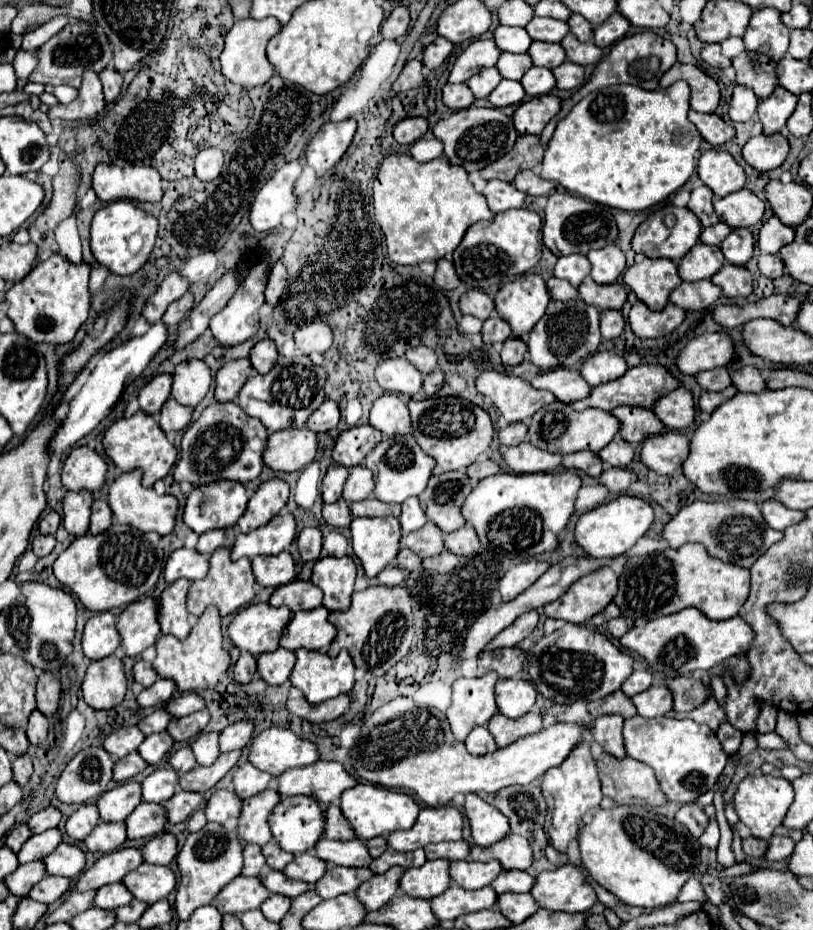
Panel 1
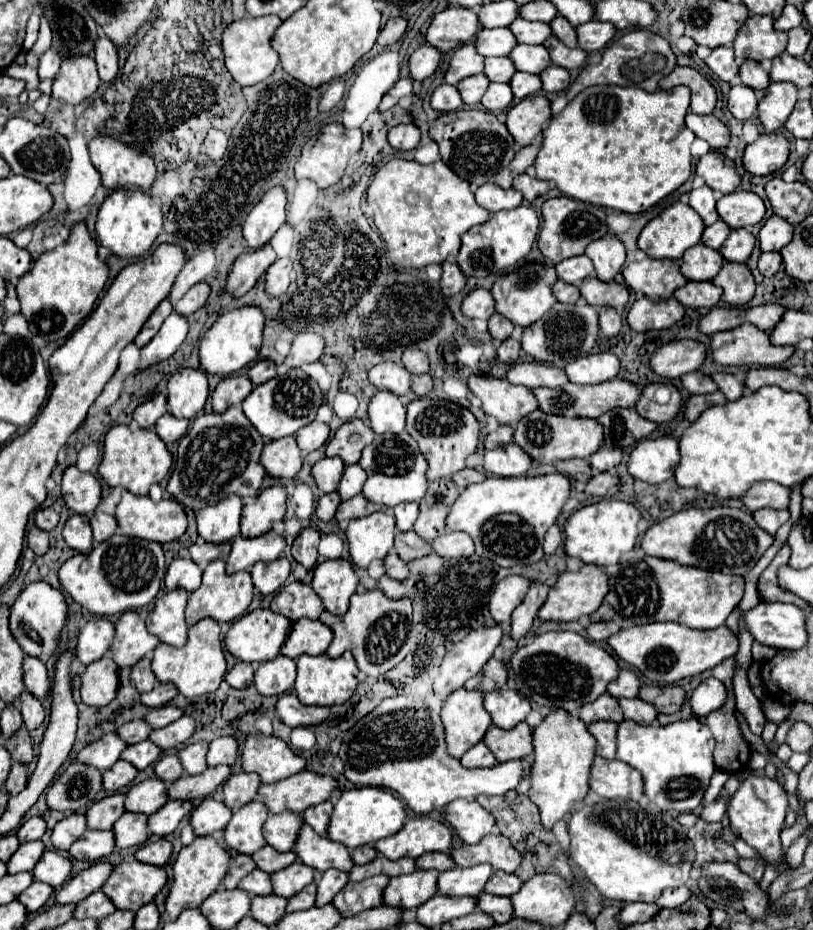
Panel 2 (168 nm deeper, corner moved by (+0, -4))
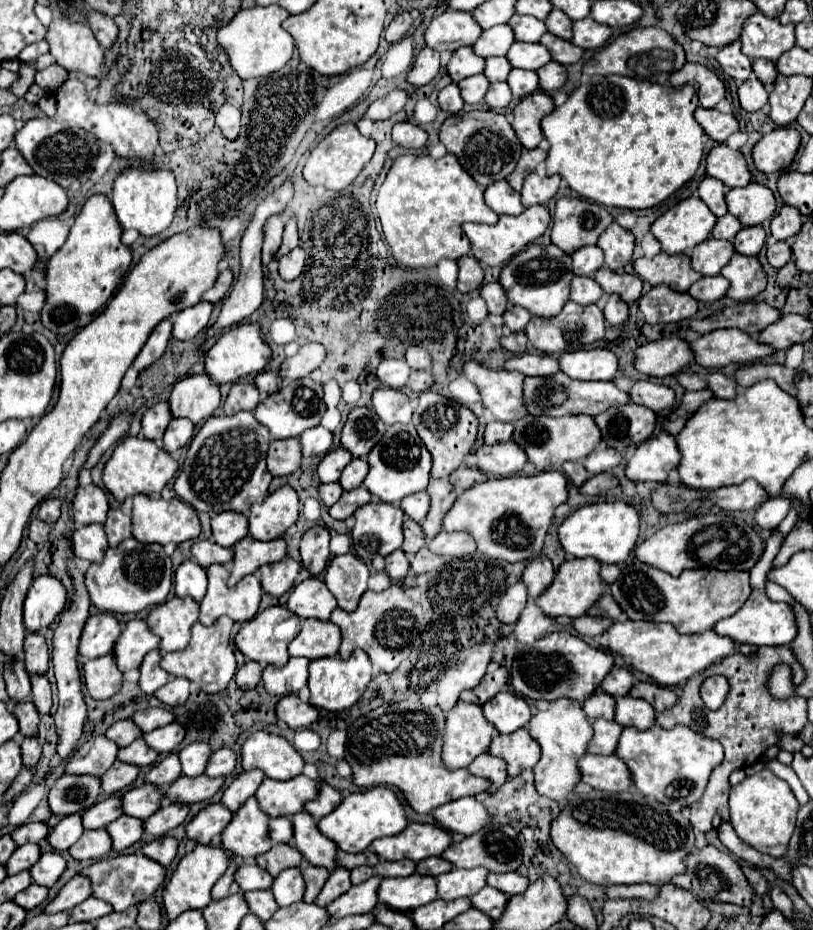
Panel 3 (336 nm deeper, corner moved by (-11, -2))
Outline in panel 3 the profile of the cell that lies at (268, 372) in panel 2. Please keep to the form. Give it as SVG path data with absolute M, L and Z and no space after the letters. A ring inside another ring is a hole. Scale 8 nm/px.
M265 370L265 372L257 374L257 378L255 378L255 386L259 390L267 392L267 394L277 392L281 388L281 382L283 382L283 378L277 372L271 372L271 370Z

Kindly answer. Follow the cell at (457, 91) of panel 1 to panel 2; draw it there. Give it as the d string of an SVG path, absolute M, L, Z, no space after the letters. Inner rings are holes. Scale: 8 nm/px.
M440 84L430 96L430 106L438 112L454 112L454 110L462 108L464 104L460 100L460 94L458 94L456 86Z

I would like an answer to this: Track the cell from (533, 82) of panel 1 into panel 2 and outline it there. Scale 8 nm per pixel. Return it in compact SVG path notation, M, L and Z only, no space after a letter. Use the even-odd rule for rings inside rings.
M514 72L514 76L510 78L508 84L510 84L512 94L514 94L516 100L534 96L534 94L538 94L542 90L540 78L536 74L526 74L526 72Z

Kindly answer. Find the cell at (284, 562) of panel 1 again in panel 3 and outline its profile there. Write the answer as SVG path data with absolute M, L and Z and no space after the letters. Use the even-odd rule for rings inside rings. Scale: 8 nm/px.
M289 556L279 562L265 564L259 568L261 586L271 596L283 596L287 590L291 590L297 572L299 572L299 562L295 562Z

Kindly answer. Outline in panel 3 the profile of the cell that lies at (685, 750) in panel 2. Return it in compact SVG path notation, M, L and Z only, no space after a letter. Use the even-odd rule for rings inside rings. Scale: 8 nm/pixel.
M629 726L621 734L617 756L625 760L635 788L645 796L653 796L663 804L679 802L681 806L693 806L701 800L713 768L721 764L723 746L713 738L703 738L689 726L675 726L671 730L661 726L637 730Z

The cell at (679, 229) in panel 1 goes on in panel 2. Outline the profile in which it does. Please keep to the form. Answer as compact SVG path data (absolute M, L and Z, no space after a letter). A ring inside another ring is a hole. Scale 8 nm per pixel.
M676 202L644 226L638 244L650 258L680 260L690 246L700 242L702 232L704 222L698 212L688 204Z

